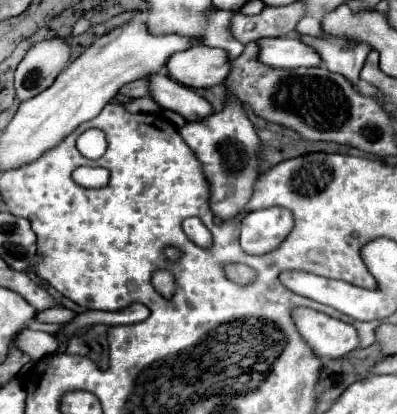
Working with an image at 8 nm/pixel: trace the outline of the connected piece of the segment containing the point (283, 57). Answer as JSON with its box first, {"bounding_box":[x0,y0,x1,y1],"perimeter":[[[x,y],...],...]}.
{"bounding_box":[260,38,320,68],"perimeter":[[[262,38],[260,62],[276,68],[300,68],[300,66],[320,66],[320,54],[302,42],[300,38]]]}

